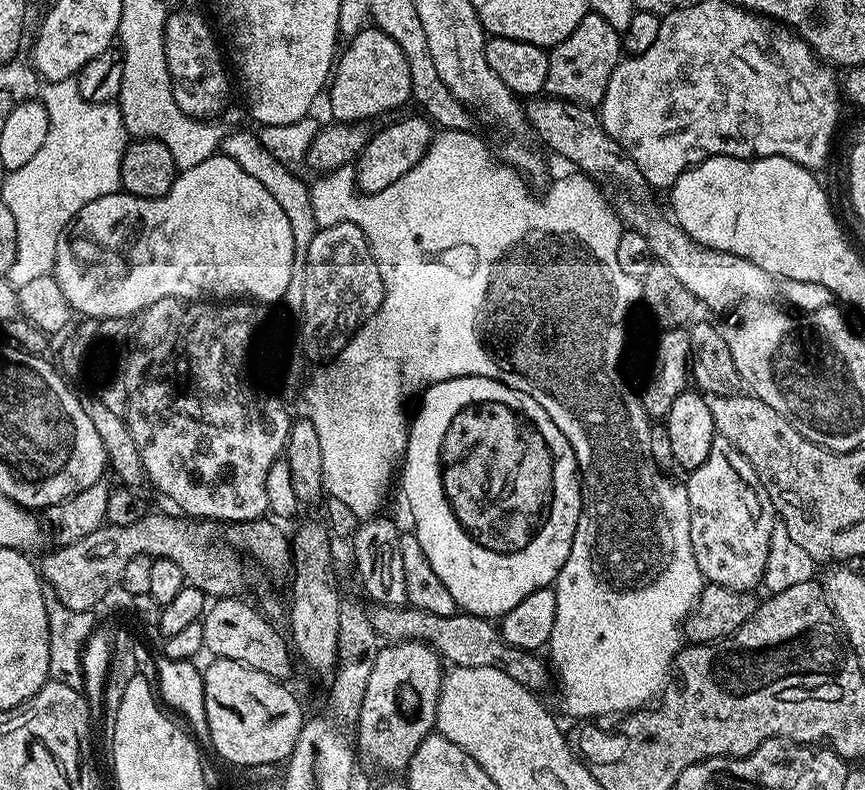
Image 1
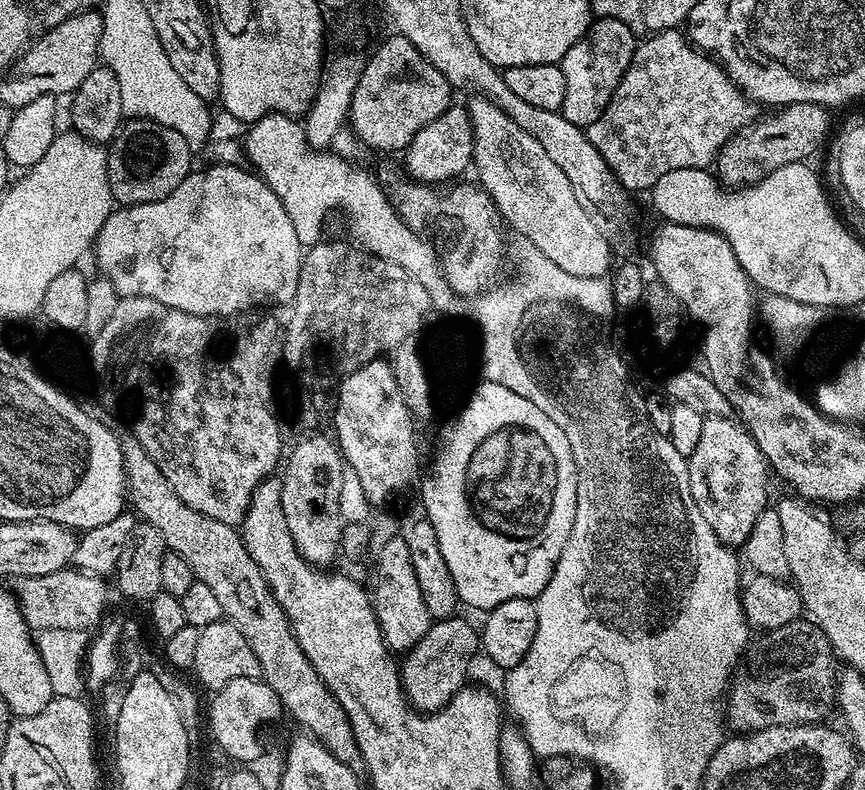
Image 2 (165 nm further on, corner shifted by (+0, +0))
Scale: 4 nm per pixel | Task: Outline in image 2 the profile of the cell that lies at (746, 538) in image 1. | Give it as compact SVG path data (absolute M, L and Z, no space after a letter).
M713 416L705 419L702 439L694 454L687 457L687 462L690 494L694 494L698 510L702 510L702 518L710 522L710 530L714 530L723 544L743 546L746 538L750 538L750 530L754 530L758 514L770 504L768 492L764 489L770 469L762 450L758 450L743 423L726 416Z

